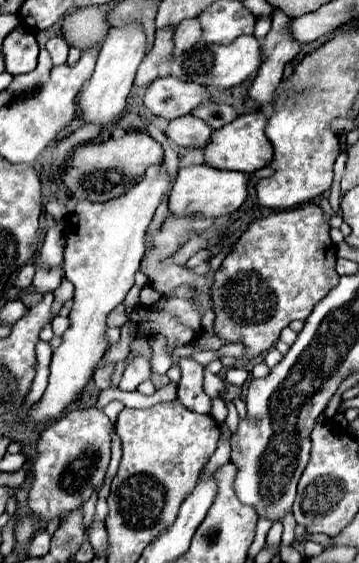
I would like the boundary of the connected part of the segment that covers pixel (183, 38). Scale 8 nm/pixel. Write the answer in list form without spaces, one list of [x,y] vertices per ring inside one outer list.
[[[192,17],[182,21],[176,27],[176,35],[174,35],[174,55],[180,55],[180,51],[192,49],[200,39],[202,39],[202,25],[198,23],[198,19]]]

